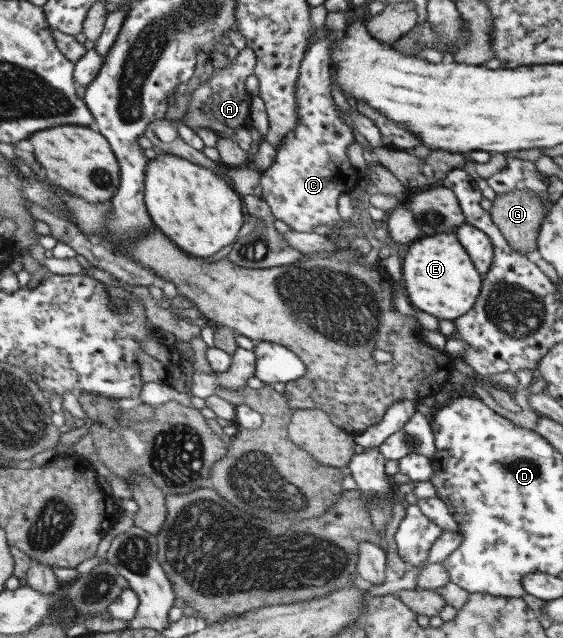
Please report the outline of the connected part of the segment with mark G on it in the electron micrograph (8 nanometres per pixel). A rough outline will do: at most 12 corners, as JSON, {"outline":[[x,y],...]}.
{"outline":[[531,192],[491,201],[493,223],[522,255],[536,251],[544,216]]}

